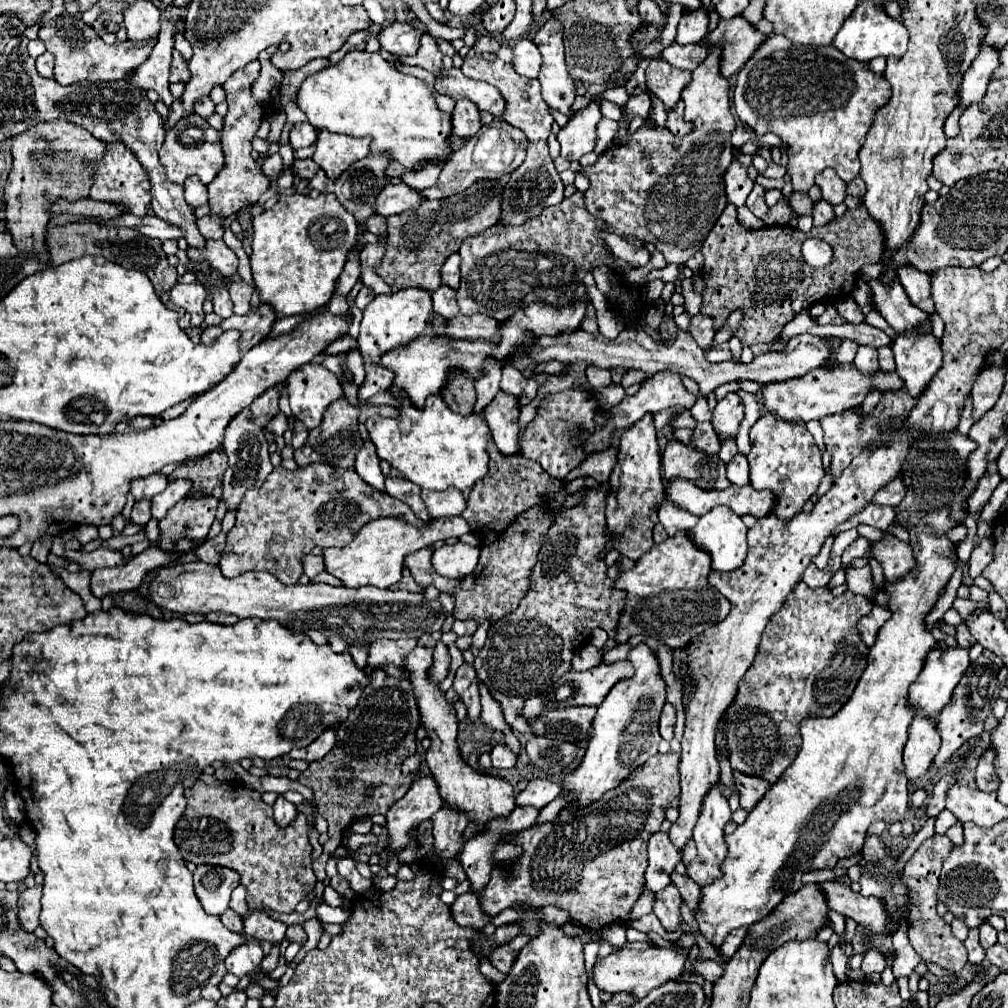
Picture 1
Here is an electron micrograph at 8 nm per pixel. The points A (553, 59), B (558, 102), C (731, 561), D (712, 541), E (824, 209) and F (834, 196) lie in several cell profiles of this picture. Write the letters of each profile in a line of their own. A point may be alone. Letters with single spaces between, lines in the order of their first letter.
A B
C D
E
F

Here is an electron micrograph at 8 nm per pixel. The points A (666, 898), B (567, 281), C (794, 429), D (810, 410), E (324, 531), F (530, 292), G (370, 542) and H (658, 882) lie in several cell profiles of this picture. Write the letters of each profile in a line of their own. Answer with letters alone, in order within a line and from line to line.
A
B F
C
D
E
G
H

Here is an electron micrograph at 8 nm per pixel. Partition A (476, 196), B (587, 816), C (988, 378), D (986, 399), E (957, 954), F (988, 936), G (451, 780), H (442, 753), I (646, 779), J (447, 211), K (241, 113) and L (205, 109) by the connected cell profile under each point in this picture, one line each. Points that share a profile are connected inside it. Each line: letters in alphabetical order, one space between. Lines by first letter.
A J
B I
C D
E
F
G H
K
L

